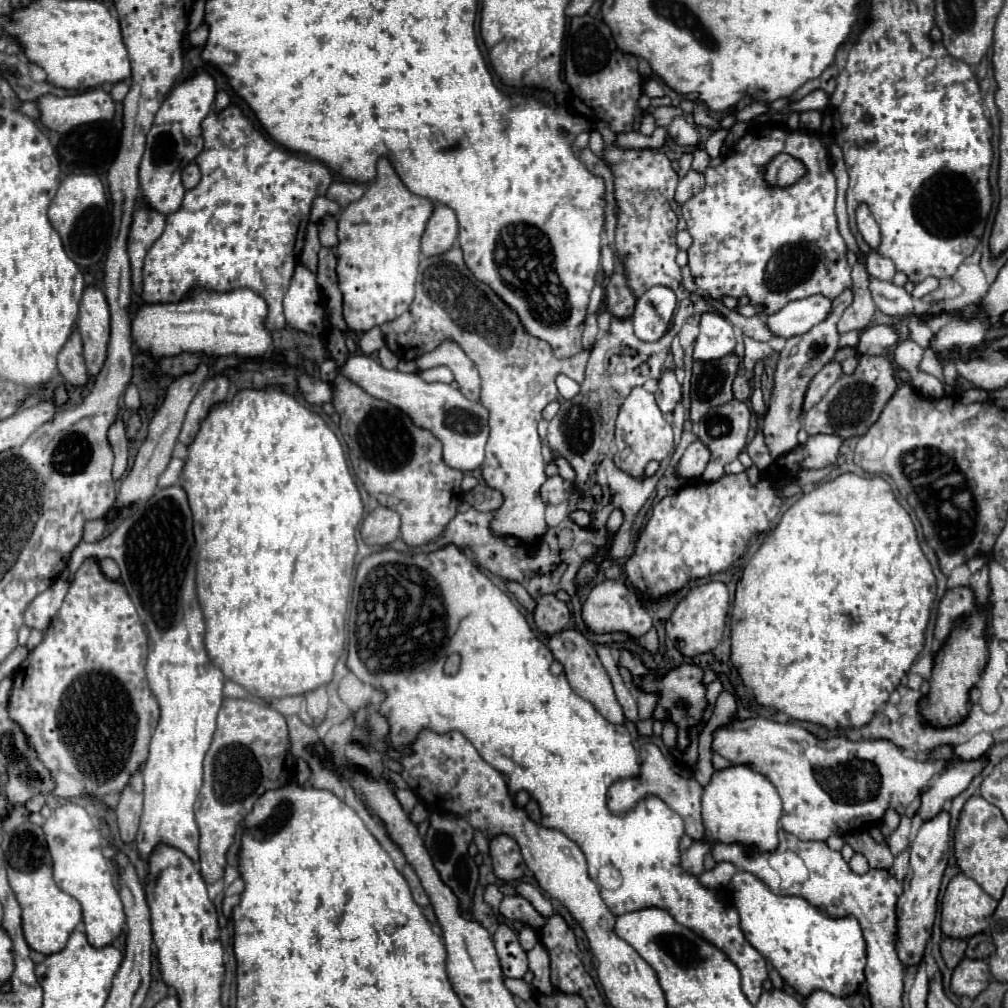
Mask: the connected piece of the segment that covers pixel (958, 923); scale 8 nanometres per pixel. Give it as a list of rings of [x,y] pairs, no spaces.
[[[957,874],[949,882],[945,896],[941,900],[941,930],[949,938],[971,938],[987,930],[995,908],[997,908],[997,900],[993,900],[987,892],[983,892],[983,888],[975,880],[967,878],[965,874]]]

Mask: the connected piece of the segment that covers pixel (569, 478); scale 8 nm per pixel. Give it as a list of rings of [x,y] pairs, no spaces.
[[[555,458],[553,462],[559,466],[559,474],[565,478],[565,482],[571,486],[571,484],[573,484],[573,478],[575,478],[575,472],[573,472],[571,466],[567,464],[567,460],[563,460],[563,458]]]

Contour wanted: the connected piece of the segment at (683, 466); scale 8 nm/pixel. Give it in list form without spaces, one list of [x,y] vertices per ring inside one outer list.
[[[699,440],[693,442],[693,444],[685,450],[685,454],[681,456],[679,464],[675,466],[677,478],[681,478],[681,480],[697,480],[697,478],[703,474],[709,458],[711,458],[711,454],[709,454],[709,450],[703,446],[703,442],[699,442]]]

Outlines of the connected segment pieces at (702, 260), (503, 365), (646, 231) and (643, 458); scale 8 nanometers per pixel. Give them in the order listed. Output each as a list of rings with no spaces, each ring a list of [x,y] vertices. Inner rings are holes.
[[[757,128],[755,132],[747,132],[735,146],[733,154],[727,156],[717,168],[707,168],[705,170],[705,188],[693,196],[687,204],[683,204],[683,218],[687,222],[687,232],[693,236],[693,244],[687,250],[689,252],[689,268],[693,272],[693,280],[697,284],[699,290],[707,292],[711,298],[715,300],[723,300],[725,296],[733,296],[733,298],[741,298],[741,296],[749,296],[751,304],[761,304],[765,306],[767,314],[775,314],[779,312],[787,302],[797,300],[797,298],[807,298],[813,294],[823,294],[825,298],[837,298],[843,290],[851,288],[851,266],[847,264],[847,246],[839,234],[837,228],[837,216],[835,216],[835,176],[831,172],[829,166],[829,158],[827,158],[827,150],[823,146],[823,142],[819,140],[817,134],[801,134],[801,132],[789,132],[783,128]],[[781,152],[799,152],[799,160],[805,164],[805,176],[799,178],[795,184],[787,186],[787,188],[779,188],[779,186],[769,186],[769,182],[763,178],[765,166],[769,164],[769,156],[771,154],[781,154]]]
[[[457,246],[441,256],[421,260],[415,300],[413,300],[411,308],[399,318],[399,334],[397,334],[397,318],[391,322],[385,322],[381,326],[381,332],[385,336],[389,350],[393,350],[401,360],[415,360],[417,356],[435,350],[443,340],[451,338],[475,362],[475,366],[479,368],[479,374],[481,374],[479,402],[489,410],[489,428],[491,428],[491,434],[489,434],[489,440],[485,446],[483,478],[485,478],[487,486],[501,490],[505,496],[503,506],[495,512],[491,530],[497,536],[511,534],[533,550],[537,540],[547,530],[545,502],[539,496],[539,488],[545,484],[547,474],[545,474],[545,464],[543,464],[543,456],[541,456],[543,444],[537,434],[537,424],[541,420],[543,408],[549,402],[559,398],[559,390],[555,386],[557,374],[567,374],[575,382],[583,382],[589,350],[583,350],[565,360],[557,360],[553,356],[551,346],[547,342],[543,342],[541,338],[527,334],[527,330],[523,330],[523,324],[519,322],[519,316],[515,314],[515,310],[511,310],[511,306],[507,306],[487,284],[479,282],[471,274],[471,270],[467,270],[467,266],[463,262],[463,252]]]
[[[617,146],[605,148],[605,160],[615,176],[615,250],[627,268],[627,284],[635,296],[641,296],[657,284],[677,290],[681,284],[681,268],[675,262],[679,252],[675,244],[677,216],[671,210],[671,202],[679,176],[671,168],[671,160],[657,150],[619,150]]]
[[[641,386],[631,390],[631,394],[625,398],[625,402],[619,410],[617,428],[615,428],[615,448],[617,448],[615,464],[635,478],[643,476],[647,462],[663,460],[663,458],[671,456],[671,452],[673,452],[673,428],[665,420],[663,412],[659,410],[653,394],[643,390]]]

